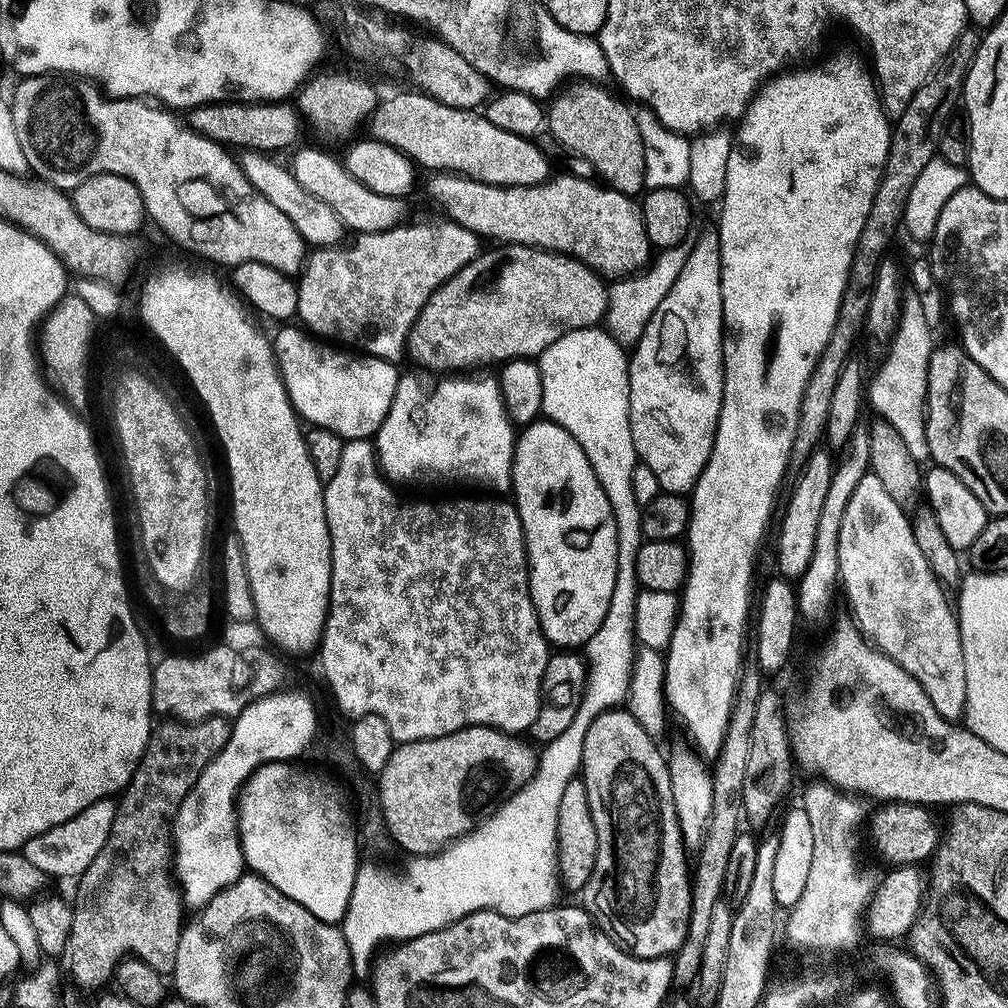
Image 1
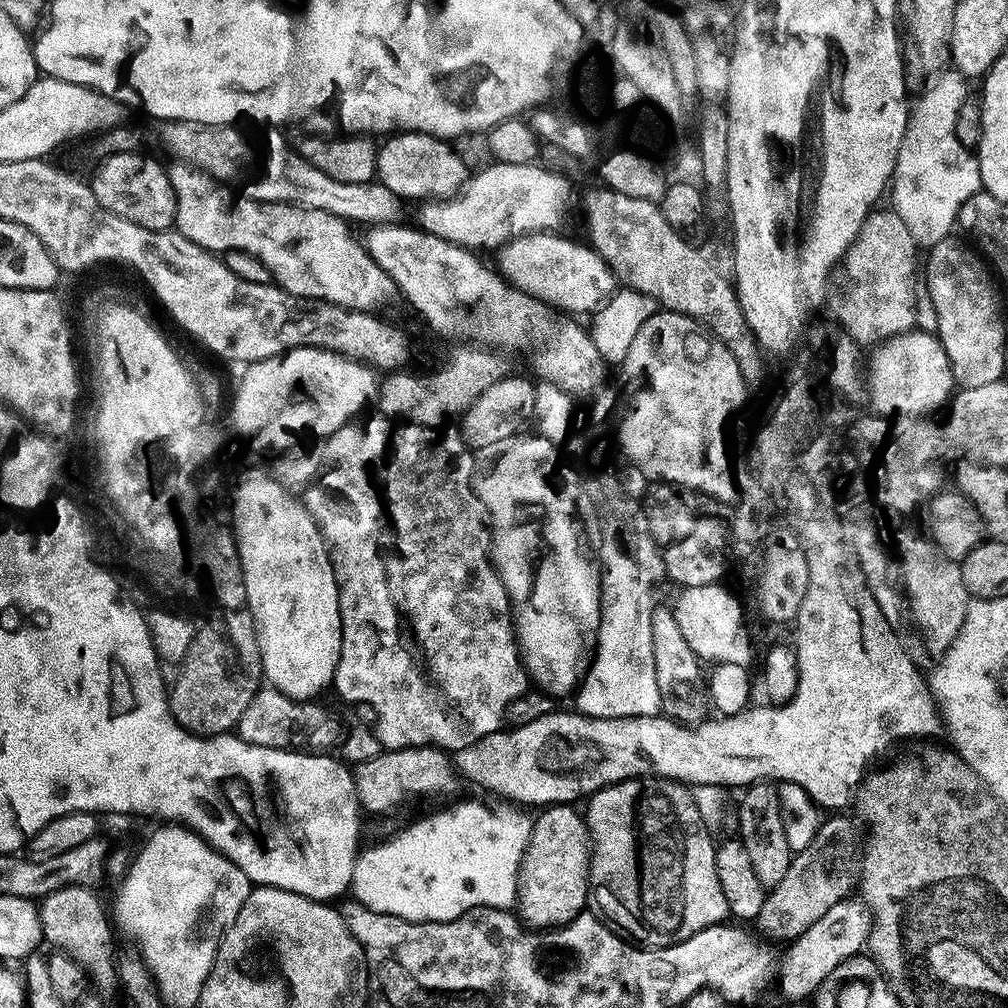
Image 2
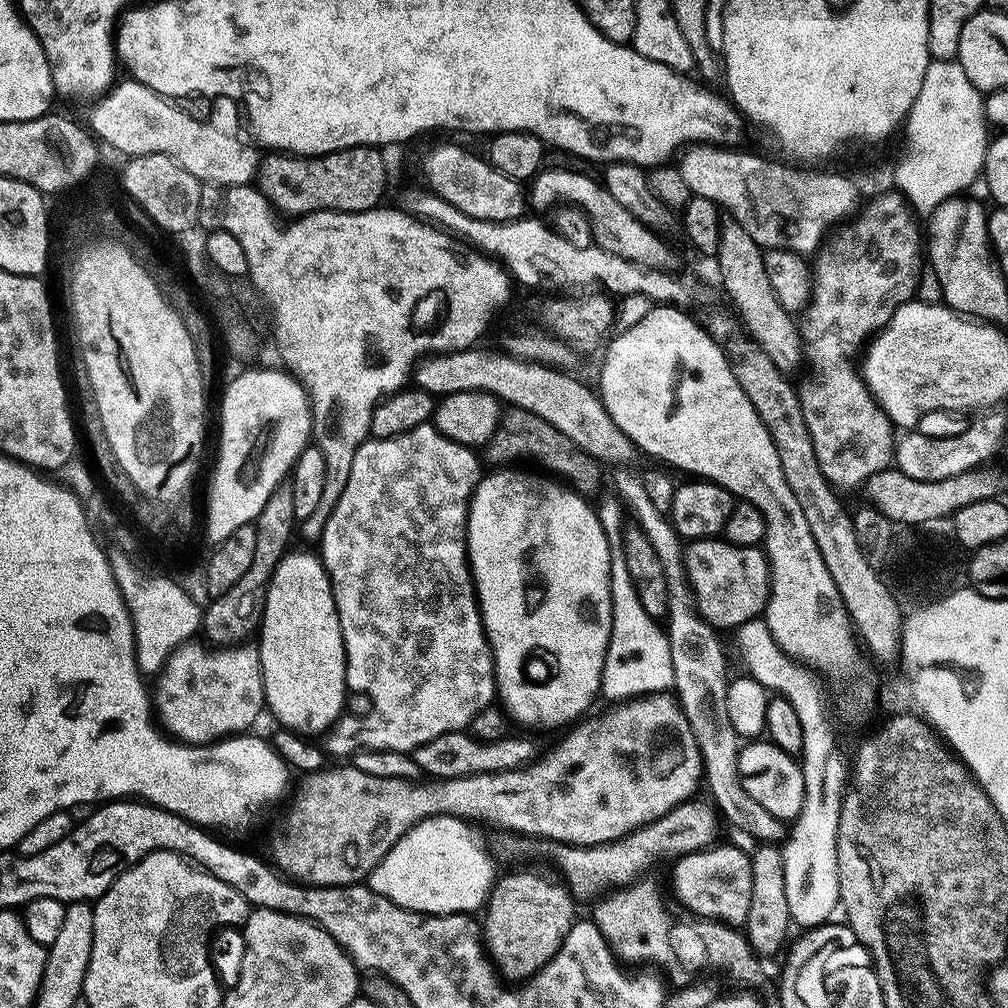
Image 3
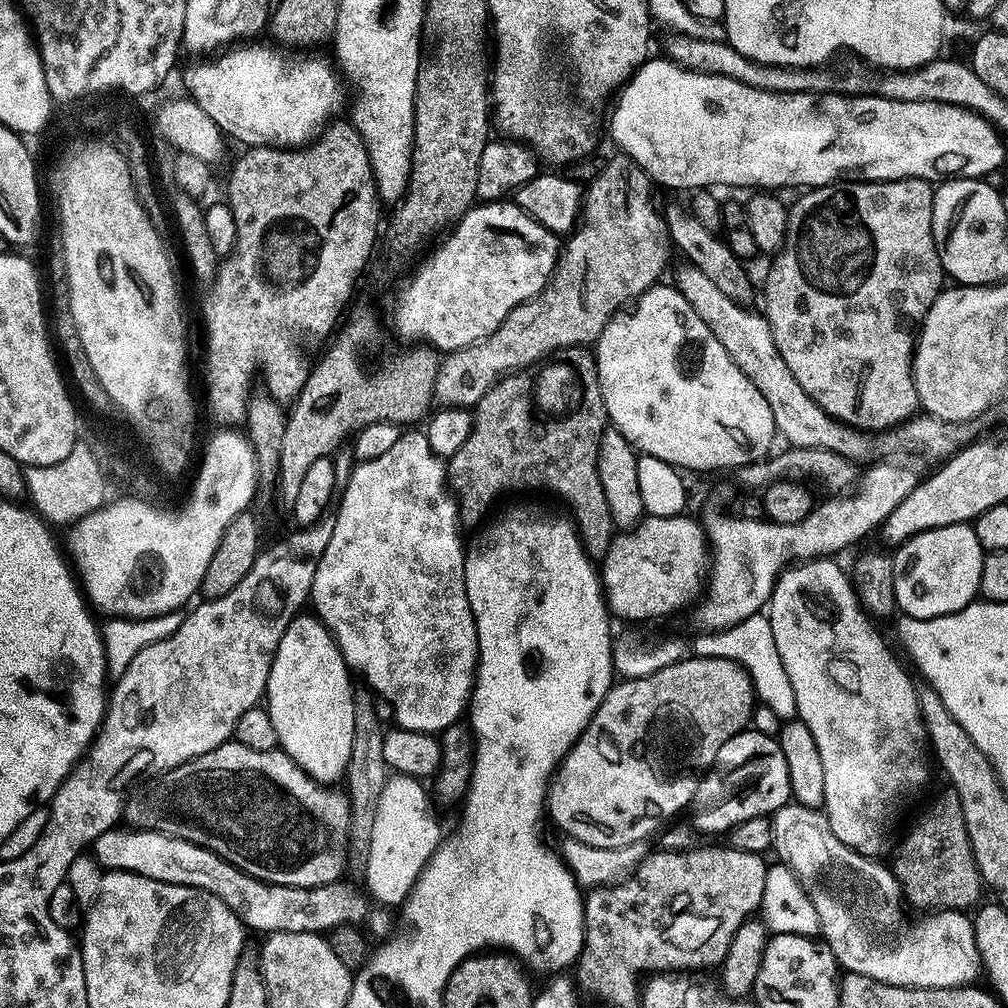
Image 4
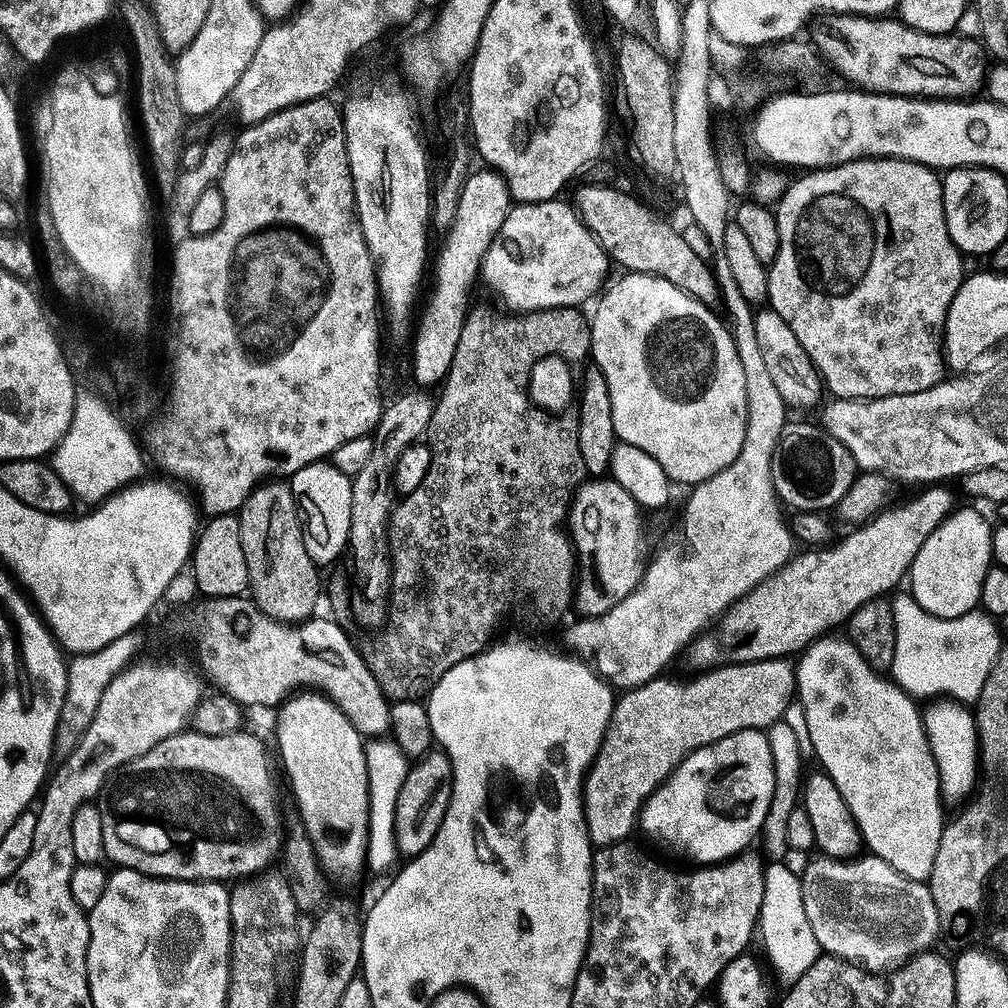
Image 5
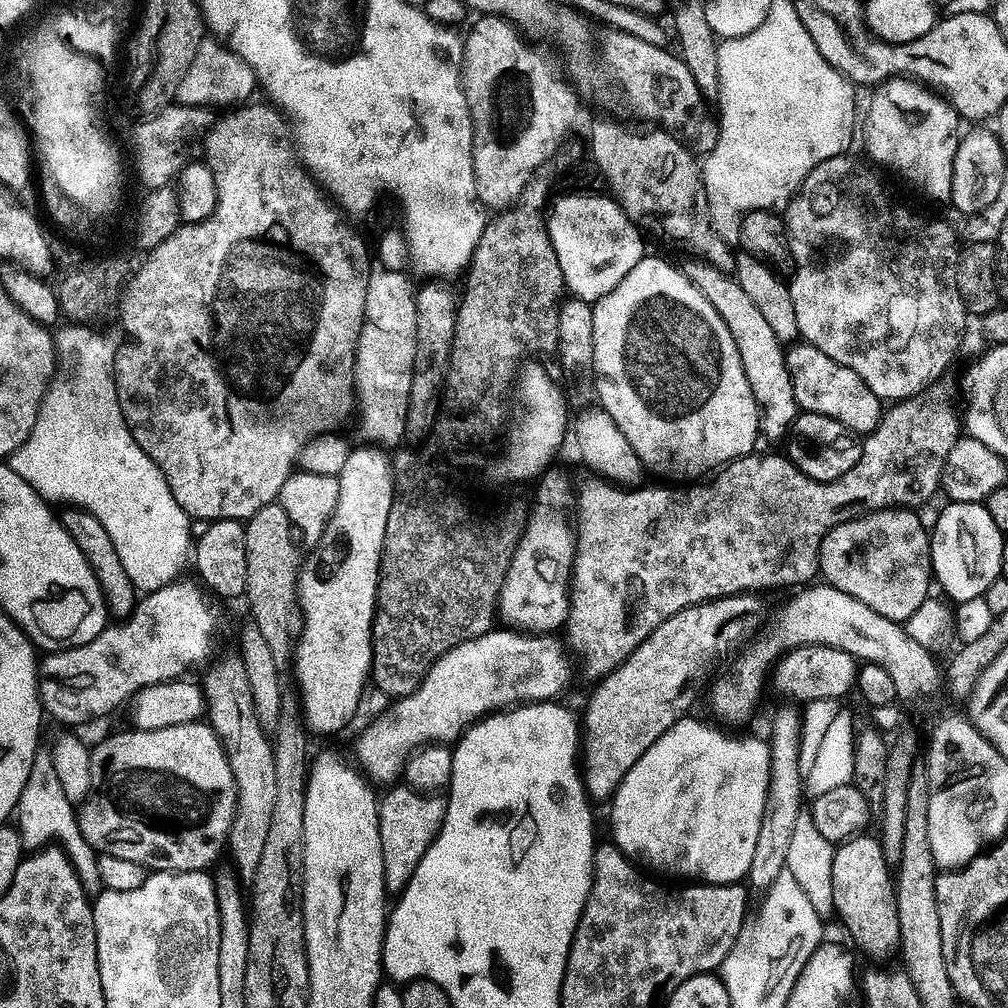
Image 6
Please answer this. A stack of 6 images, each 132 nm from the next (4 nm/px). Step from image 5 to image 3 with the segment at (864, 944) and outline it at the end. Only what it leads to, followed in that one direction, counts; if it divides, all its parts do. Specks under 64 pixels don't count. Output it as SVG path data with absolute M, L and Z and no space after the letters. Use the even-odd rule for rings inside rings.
M620 470L615 474L617 474L616 489L614 489L615 495L622 501L625 509L630 510L631 519L632 516L634 519L636 519L633 521L635 521L638 527L643 530L643 532L646 534L646 538L650 538L650 546L654 546L654 554L658 554L658 562L662 562L664 573L668 579L668 619L666 621L666 631L668 634L668 641L672 643L672 657L674 658L674 674L676 675L676 686L674 692L675 695L680 695L680 697L678 697L680 709L684 711L684 716L686 719L688 719L688 725L692 728L692 738L695 747L698 749L699 759L703 760L704 762L706 788L709 788L709 790L712 791L712 799L710 799L711 803L715 805L715 807L718 809L719 815L723 817L725 821L727 821L727 819L729 820L733 829L747 832L748 834L754 836L754 838L762 844L783 843L788 834L788 829L786 830L787 825L783 821L774 818L774 816L767 810L763 809L762 806L758 806L758 802L754 802L754 798L750 798L750 794L746 794L746 790L744 789L744 782L740 774L740 750L742 747L742 737L740 737L740 735L738 735L738 733L734 730L734 726L730 722L730 714L728 713L728 686L730 683L730 675L728 676L728 656L726 653L724 653L723 642L720 641L721 633L717 631L717 629L713 628L712 625L707 624L706 621L700 617L700 612L696 609L696 594L692 590L692 585L688 583L688 574L684 570L685 545L682 543L682 539L679 533L676 532L676 529L674 529L670 523L669 517L665 515L665 513L655 509L654 502L650 502L650 494L646 494L646 486L644 485L643 475L641 475L639 471L636 473L636 470Z

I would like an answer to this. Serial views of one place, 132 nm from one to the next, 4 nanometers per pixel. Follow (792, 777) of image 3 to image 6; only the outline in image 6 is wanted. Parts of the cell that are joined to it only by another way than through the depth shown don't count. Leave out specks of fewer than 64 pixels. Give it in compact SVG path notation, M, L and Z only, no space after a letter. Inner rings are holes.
M692 719L679 720L673 728L666 730L666 734L662 734L662 738L658 738L658 742L654 742L654 746L650 746L650 750L646 750L646 754L642 754L642 758L634 766L634 770L630 770L630 774L626 774L622 786L610 801L613 836L611 839L629 860L645 869L653 868L653 870L648 870L655 873L657 877L673 876L676 879L673 881L676 882L739 884L749 879L749 872L754 863L754 852L758 847L759 835L762 833L764 807L767 802L768 788L771 785L771 750L765 741L763 744L760 740L735 740L734 737L719 732L719 730L724 731L719 727L711 728L710 725L703 724L700 720Z

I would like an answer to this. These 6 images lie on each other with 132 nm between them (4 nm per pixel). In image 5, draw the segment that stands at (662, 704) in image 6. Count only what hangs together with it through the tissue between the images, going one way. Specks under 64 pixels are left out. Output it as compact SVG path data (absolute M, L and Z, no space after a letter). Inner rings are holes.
M925 487L921 491L924 493L914 497L909 504L904 504L901 508L889 507L873 520L859 525L841 544L836 544L825 552L808 550L812 552L806 553L805 556L797 555L781 572L759 584L746 599L737 602L728 611L728 615L715 625L714 630L705 632L700 639L695 640L686 653L686 660L688 659L696 670L711 670L730 664L753 664L763 660L796 658L807 652L808 647L817 640L823 640L825 636L843 629L853 614L862 610L862 606L866 606L872 600L887 597L887 592L895 593L895 588L903 580L905 583L919 551L926 545L930 536L957 511L956 496L948 488L951 487Z

